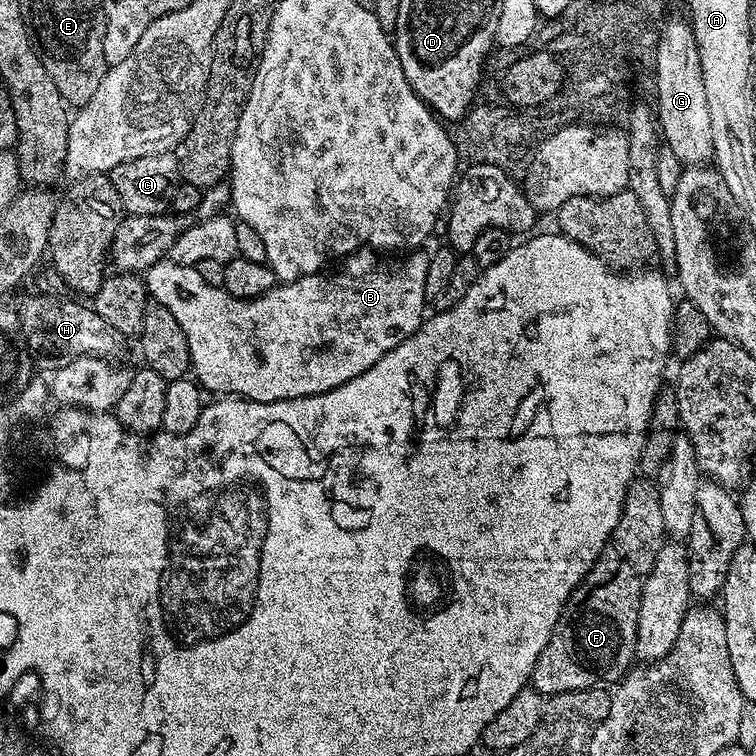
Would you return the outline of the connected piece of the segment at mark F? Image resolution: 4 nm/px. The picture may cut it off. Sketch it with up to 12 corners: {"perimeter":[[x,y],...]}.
{"perimeter":[[605,551],[561,610],[531,687],[612,686],[637,659],[638,573]]}

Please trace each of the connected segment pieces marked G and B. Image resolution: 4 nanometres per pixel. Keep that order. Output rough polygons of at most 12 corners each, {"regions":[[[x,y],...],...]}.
{"regions":[[[691,23],[659,29],[654,111],[681,165],[712,160]],[[365,246],[252,300],[148,268],[205,393],[358,378],[426,319],[429,253]]]}

